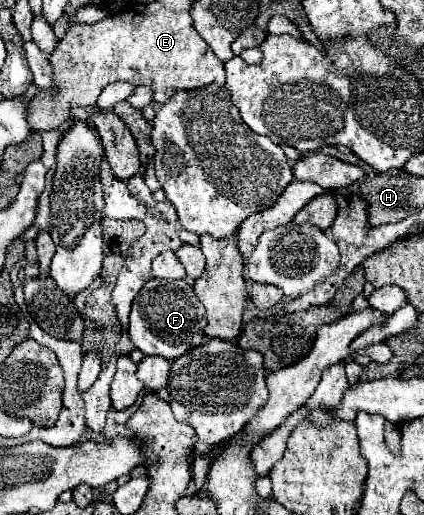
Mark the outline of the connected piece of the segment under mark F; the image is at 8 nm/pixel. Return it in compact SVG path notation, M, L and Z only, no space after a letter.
M150 279L138 291L132 301L130 311L130 339L144 355L160 355L164 359L178 359L188 353L192 347L202 343L206 327L204 305L192 291L192 285L186 279L168 281L168 279Z

